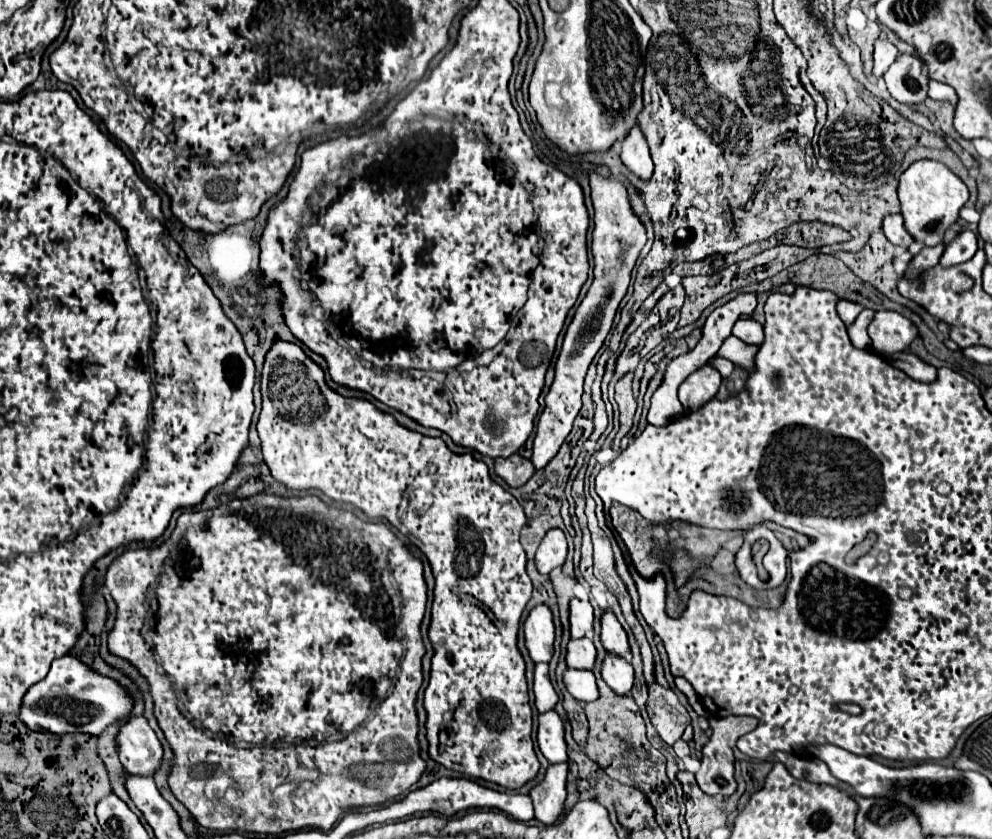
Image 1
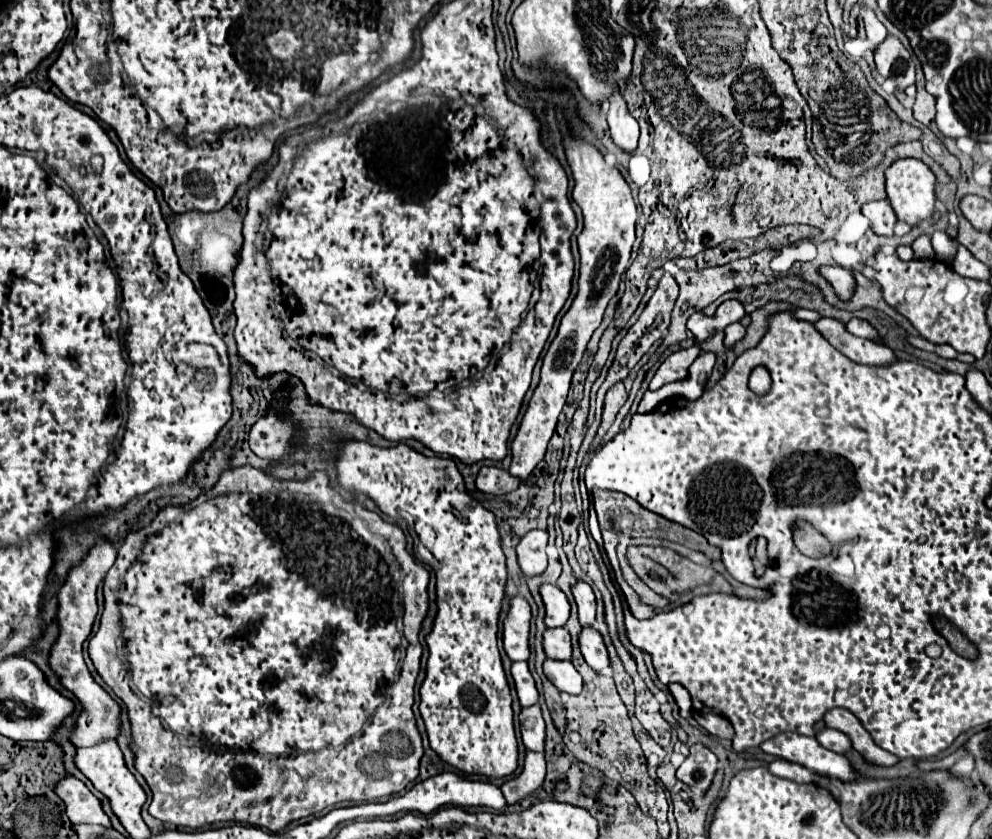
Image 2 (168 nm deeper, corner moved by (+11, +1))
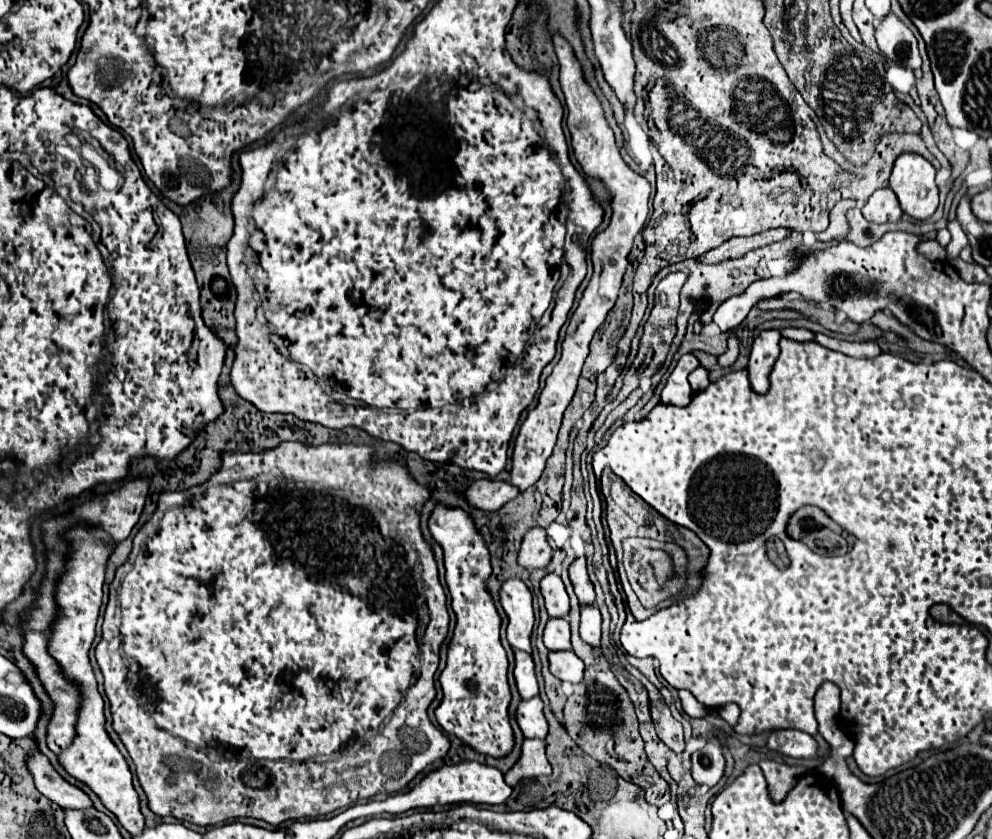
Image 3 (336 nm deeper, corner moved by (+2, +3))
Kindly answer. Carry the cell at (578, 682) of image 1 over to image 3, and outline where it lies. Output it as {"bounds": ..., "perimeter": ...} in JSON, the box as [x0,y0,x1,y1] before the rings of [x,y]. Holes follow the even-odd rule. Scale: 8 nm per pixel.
{"bounds":[549,651,583,683],"perimeter":[[[549,651],[551,673],[569,683],[579,683],[583,679],[583,661],[573,651]]]}

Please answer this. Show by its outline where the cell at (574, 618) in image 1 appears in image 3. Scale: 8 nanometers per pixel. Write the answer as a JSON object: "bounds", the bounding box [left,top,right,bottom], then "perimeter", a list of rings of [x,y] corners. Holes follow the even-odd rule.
{"bounds":[541,573,569,617],"perimeter":[[[549,573],[541,579],[541,593],[549,617],[567,617],[569,615],[569,595],[559,575]]]}

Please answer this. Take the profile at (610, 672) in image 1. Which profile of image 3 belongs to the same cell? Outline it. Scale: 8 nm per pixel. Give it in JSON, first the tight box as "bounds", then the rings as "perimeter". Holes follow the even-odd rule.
{"bounds":[581,605,601,647],"perimeter":[[[581,605],[581,639],[599,647],[601,641],[601,613],[597,605]]]}

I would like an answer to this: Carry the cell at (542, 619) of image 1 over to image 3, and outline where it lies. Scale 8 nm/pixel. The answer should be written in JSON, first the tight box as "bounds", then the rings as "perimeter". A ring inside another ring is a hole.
{"bounds":[499,579,533,653],"perimeter":[[[507,579],[499,589],[501,607],[509,617],[507,639],[511,647],[531,653],[531,631],[533,631],[533,607],[531,591],[521,579]]]}

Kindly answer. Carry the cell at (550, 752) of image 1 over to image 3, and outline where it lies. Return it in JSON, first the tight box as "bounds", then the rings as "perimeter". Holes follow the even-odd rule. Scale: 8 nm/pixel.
{"bounds":[517,697,547,739],"perimeter":[[[539,697],[521,701],[517,711],[517,725],[523,731],[525,737],[537,737],[537,739],[545,739],[547,735],[547,721],[543,715],[543,701]]]}

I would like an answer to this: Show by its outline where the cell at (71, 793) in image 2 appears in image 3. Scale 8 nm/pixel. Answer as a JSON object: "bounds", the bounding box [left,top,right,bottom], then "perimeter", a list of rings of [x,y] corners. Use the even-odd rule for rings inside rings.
{"bounds":[27,751,91,809],"perimeter":[[[33,751],[27,757],[27,769],[33,777],[35,789],[45,795],[49,801],[57,803],[63,809],[87,809],[91,807],[91,799],[75,785],[67,783],[49,763],[49,759],[41,751]]]}

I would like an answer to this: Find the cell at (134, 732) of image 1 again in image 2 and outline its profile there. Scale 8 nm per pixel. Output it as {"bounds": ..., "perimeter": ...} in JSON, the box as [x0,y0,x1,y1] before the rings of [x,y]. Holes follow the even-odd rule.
{"bounds":[50,541,122,747],"perimeter":[[[98,541],[98,545],[90,549],[90,553],[82,559],[82,563],[68,573],[64,587],[58,593],[60,637],[52,647],[50,667],[60,675],[64,687],[70,689],[84,707],[84,711],[78,717],[78,725],[72,733],[72,743],[76,747],[94,747],[98,743],[104,743],[104,739],[116,741],[120,735],[120,727],[122,727],[122,719],[120,719],[122,707],[98,683],[94,683],[82,657],[82,643],[90,635],[94,617],[98,613],[96,589],[98,589],[98,583],[108,573],[108,569],[114,565],[114,561],[116,561],[116,547],[112,547],[108,541]]]}

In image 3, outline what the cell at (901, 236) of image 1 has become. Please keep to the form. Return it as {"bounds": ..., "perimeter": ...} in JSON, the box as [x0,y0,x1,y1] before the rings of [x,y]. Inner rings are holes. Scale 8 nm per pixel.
{"bounds":[863,189,903,223],"perimeter":[[[879,189],[875,191],[867,205],[863,207],[863,217],[867,221],[873,221],[873,223],[889,223],[889,221],[899,221],[903,211],[899,207],[899,201],[895,197],[895,193],[891,189]]]}

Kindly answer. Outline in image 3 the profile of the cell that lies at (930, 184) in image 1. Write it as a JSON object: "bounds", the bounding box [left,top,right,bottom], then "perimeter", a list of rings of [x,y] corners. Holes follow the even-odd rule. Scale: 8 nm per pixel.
{"bounds":[889,153,939,219],"perimeter":[[[901,153],[895,159],[889,187],[895,191],[901,209],[907,215],[927,219],[935,213],[939,203],[935,167],[925,157],[917,153]]]}

